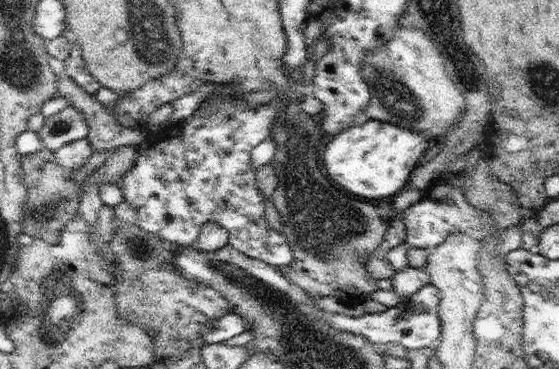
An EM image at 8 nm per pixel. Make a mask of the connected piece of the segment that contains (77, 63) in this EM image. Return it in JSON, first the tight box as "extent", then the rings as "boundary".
{"extent":[63,24,101,97],"boundary":[[[65,24],[63,29],[63,36],[70,42],[70,55],[64,60],[64,71],[63,73],[72,78],[81,88],[85,89],[93,97],[99,90],[101,90],[101,84],[99,81],[89,72],[86,67],[86,62],[81,56],[81,46],[77,44],[75,38],[72,36],[71,29],[68,24]]]}

